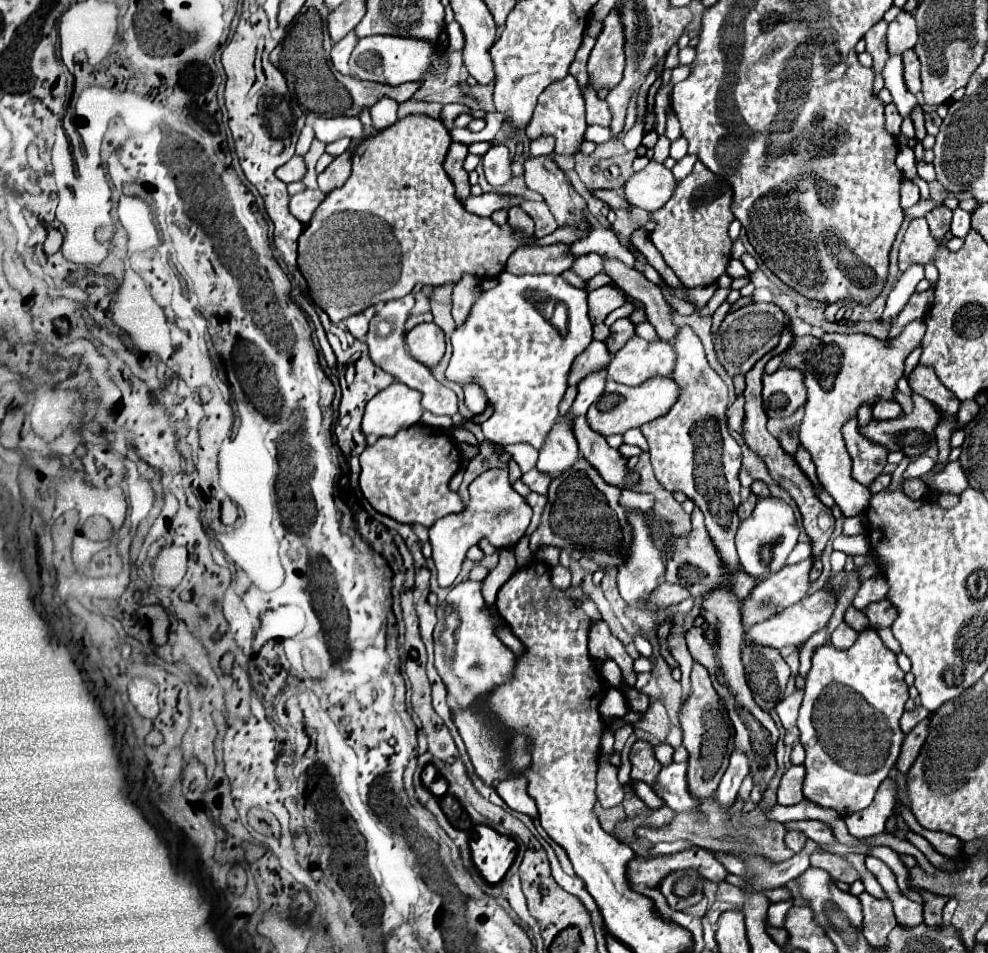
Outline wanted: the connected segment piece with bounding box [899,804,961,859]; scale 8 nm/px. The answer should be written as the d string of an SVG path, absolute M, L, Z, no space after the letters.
M901 804L899 814L901 814L903 820L909 824L909 828L929 841L937 852L950 859L955 858L955 856L959 854L961 841L957 837L945 832L930 831L923 828L923 826L919 826L919 822L909 814L909 808L907 808L905 804Z

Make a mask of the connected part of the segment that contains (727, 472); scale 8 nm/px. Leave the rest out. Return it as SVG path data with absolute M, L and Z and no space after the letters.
M679 326L679 338L671 342L677 362L673 370L675 382L681 386L677 404L665 414L647 422L641 432L649 442L651 464L657 480L669 490L685 492L705 514L705 526L719 548L719 554L729 570L735 568L735 530L739 526L739 468L741 468L741 446L733 440L727 430L727 386L709 368L703 344L689 326Z

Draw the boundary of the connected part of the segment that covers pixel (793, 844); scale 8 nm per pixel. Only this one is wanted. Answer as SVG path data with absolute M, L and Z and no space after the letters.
M787 830L787 834L785 834L785 844L787 844L793 852L799 852L799 850L803 848L805 840L807 840L807 836L805 836L805 834L799 834L797 830Z

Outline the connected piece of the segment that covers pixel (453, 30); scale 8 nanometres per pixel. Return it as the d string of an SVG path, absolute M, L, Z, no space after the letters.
M457 22L447 24L447 34L449 34L449 48L461 52L463 50L463 40L465 40L461 26Z

